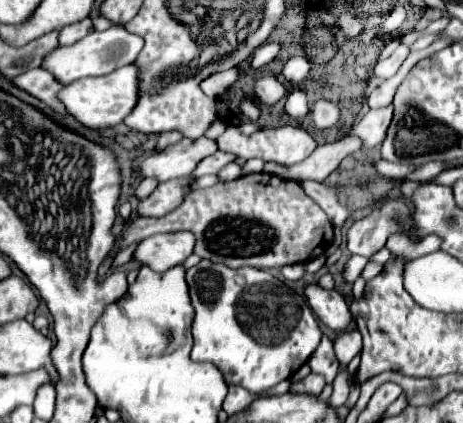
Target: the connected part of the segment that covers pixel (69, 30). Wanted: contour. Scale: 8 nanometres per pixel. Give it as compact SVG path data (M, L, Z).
M83 19L83 21L77 21L77 23L71 23L67 27L63 27L59 31L59 45L73 45L75 41L83 39L89 31L91 31L91 19Z

